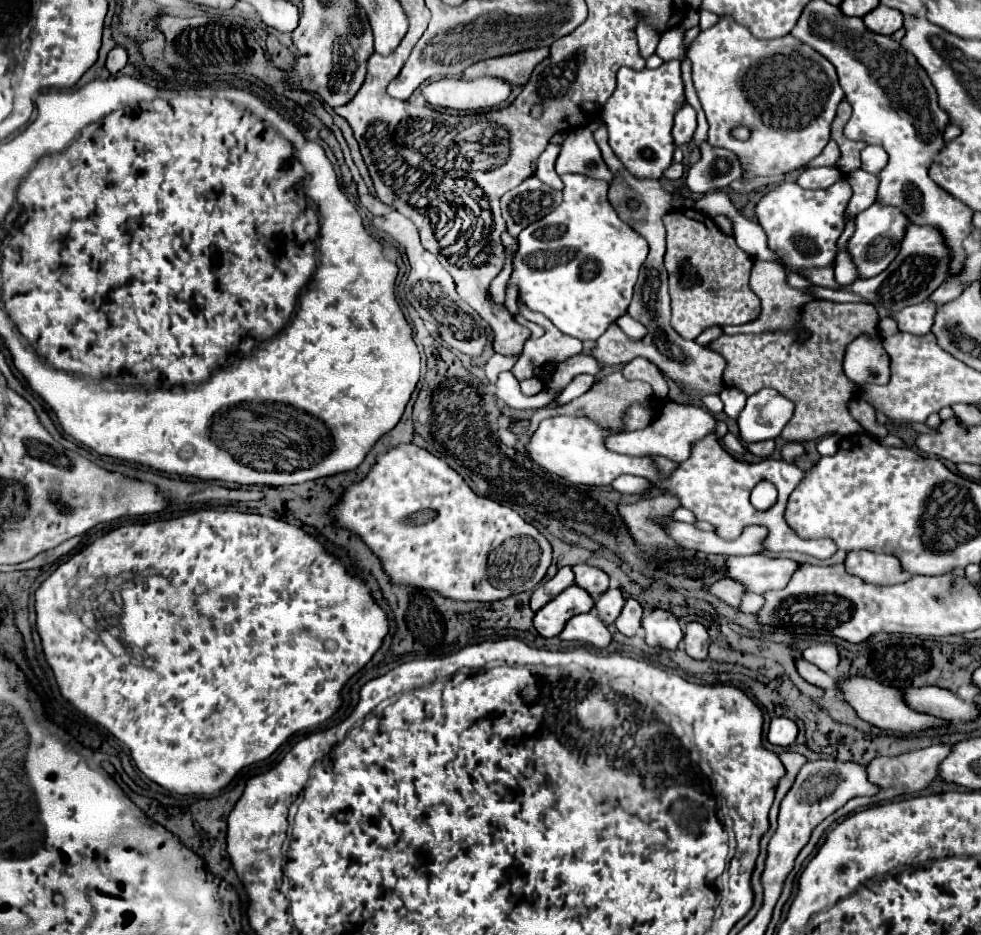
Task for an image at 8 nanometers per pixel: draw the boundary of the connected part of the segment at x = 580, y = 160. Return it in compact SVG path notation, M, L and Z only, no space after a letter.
M580 128L566 136L566 140L562 142L560 156L556 160L556 172L560 176L568 172L578 172L594 180L604 180L608 184L612 184L614 180L614 174L606 166L590 128Z

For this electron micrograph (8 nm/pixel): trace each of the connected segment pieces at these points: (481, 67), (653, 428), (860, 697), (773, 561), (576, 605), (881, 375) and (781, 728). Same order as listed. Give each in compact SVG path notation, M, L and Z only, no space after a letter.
M538 48L534 52L522 52L522 54L518 52L514 56L484 60L466 68L464 78L474 80L480 76L494 76L506 80L512 86L524 86L532 74L532 68L540 64L546 56L548 56L548 48Z
M666 402L660 412L660 418L654 420L648 428L612 434L604 440L604 444L606 444L606 448L610 448L610 452L618 452L618 454L628 454L628 456L658 454L658 456L666 456L674 462L684 462L690 458L692 446L698 440L710 436L712 432L716 432L716 418L708 410L704 410L700 406L680 406L674 402Z
M854 676L854 678L848 678L848 680L840 682L840 692L842 692L842 698L856 710L856 714L862 720L866 720L872 726L878 726L882 730L888 730L888 732L920 734L920 732L926 732L926 730L932 730L932 728L948 726L948 722L944 722L944 720L938 720L930 714L922 714L922 712L916 712L916 710L908 708L902 690L898 690L894 686L878 684L876 680L866 680L866 678Z
M730 556L726 560L726 578L742 584L746 592L764 594L766 590L780 590L788 584L792 572L798 568L794 560L756 556Z
M572 584L564 592L560 592L554 600L550 600L544 608L534 614L534 628L544 638L554 638L562 632L566 622L576 614L586 614L594 608L592 598L586 590Z
M860 336L854 340L844 356L844 372L854 384L888 384L890 382L890 356L882 348L882 340Z
M774 718L770 722L770 732L768 732L768 742L774 746L790 746L796 740L798 728L792 720L788 718Z

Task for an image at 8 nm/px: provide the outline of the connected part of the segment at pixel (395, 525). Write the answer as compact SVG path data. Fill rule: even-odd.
M400 444L398 448L380 454L370 474L346 490L342 504L334 508L332 516L338 526L358 534L374 554L380 556L394 582L430 588L460 602L494 602L512 594L528 592L546 576L552 562L548 540L532 524L524 522L512 508L476 496L458 472L416 444ZM488 558L490 572L502 572L498 584L492 580L492 574L488 574Z

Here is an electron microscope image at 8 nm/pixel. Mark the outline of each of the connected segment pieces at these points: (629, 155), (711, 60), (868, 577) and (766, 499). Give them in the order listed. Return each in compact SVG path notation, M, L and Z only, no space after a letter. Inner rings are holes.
M678 60L664 62L656 70L648 70L648 68L640 72L632 68L618 70L618 86L604 104L600 116L608 126L610 146L614 154L634 176L660 178L662 172L670 166L674 152L672 120L676 108L686 100L682 92L684 88L682 88Z
M720 16L716 26L698 34L688 50L688 58L692 60L694 88L710 126L710 146L736 152L746 168L744 176L780 176L794 172L822 152L830 138L830 124L836 116L836 106L844 100L844 90L838 84L834 66L816 50L806 46L804 60L804 44L794 36L788 34L774 40L758 40L734 18ZM738 126L744 126L752 132L750 140L740 142L732 136L732 130Z
M854 550L846 556L846 572L862 578L868 584L892 586L910 580L910 572L902 568L900 560L892 554L874 554L870 550Z
M762 481L752 490L750 502L757 510L765 511L774 505L777 496L776 487L770 482Z

